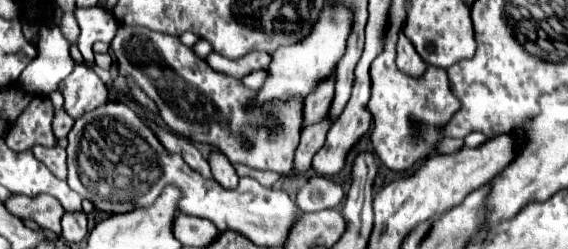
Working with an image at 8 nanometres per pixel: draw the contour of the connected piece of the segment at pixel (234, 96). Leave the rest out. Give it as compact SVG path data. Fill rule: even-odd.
M118 25L110 47L118 61L114 91L128 97L130 89L126 79L132 77L158 105L162 121L176 135L196 143L216 145L232 163L238 161L280 175L288 175L294 169L294 153L302 133L302 101L286 101L286 105L274 105L274 109L266 109L266 113L246 113L246 101L250 101L256 91L246 87L242 79L210 69L210 65L176 35L150 31L146 27ZM242 137L254 141L254 149L246 149Z

